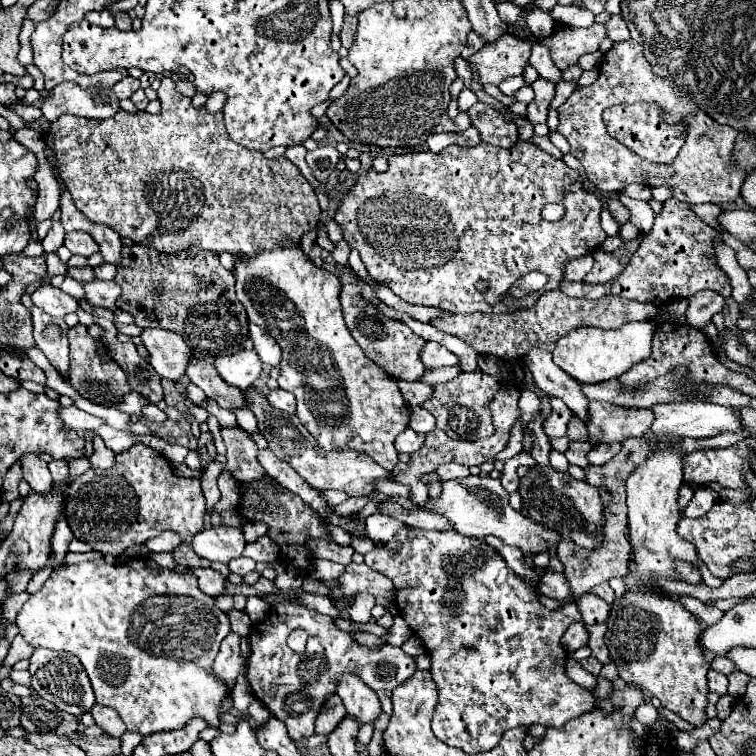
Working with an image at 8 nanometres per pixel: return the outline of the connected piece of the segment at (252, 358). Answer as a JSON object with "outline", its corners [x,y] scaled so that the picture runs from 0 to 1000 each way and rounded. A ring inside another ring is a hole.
{"outline":[[[317,463],[307,471],[291,471],[283,476],[283,487],[304,511],[328,516],[347,492],[347,479],[336,463]]]}

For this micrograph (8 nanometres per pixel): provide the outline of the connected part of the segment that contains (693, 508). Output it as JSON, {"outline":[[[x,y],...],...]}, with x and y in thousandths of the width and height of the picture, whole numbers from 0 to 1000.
{"outline":[[[923,646],[913,661],[913,667],[905,672],[907,685],[926,685],[937,672],[942,672],[952,661],[952,653],[939,646]]]}

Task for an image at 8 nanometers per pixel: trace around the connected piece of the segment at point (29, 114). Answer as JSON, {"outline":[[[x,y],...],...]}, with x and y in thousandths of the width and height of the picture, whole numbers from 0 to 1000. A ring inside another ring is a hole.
{"outline":[[[29,136],[16,138],[13,143],[19,146],[19,149],[29,155],[36,161],[46,160],[57,153],[52,143]]]}

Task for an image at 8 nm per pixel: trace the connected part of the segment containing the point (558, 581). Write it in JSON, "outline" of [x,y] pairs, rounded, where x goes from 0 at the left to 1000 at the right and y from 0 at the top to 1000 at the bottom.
{"outline":[[[717,759],[714,762],[714,783],[720,788],[728,788],[728,791],[738,791],[743,794],[746,799],[751,794],[757,794],[754,788],[754,778],[749,775],[749,765],[743,759]]]}

